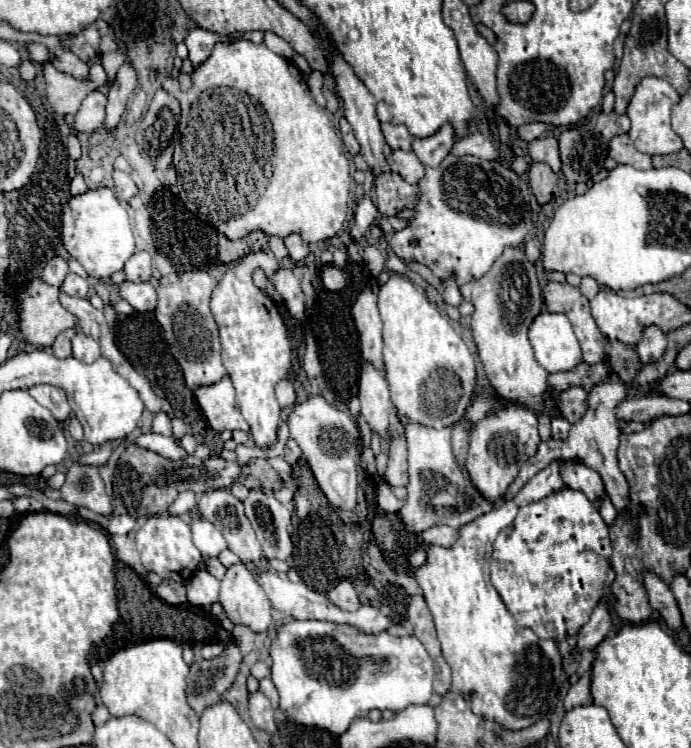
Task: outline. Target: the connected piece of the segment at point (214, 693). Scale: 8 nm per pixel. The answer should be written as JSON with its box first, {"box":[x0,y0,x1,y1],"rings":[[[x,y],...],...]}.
{"box":[187,643,241,715],"rings":[[[229,643],[215,659],[195,661],[187,677],[187,699],[191,707],[201,715],[203,709],[221,701],[221,695],[233,685],[239,667],[241,651],[235,643]]]}

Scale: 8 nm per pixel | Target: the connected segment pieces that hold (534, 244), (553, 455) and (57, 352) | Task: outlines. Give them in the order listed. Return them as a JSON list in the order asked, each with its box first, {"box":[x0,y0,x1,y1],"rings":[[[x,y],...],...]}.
[{"box":[525,237,541,263],"rings":[[[531,237],[527,243],[525,243],[525,255],[531,263],[537,263],[541,259],[541,241],[537,237]]]},{"box":[505,373,629,515],"rings":[[[609,373],[607,379],[603,379],[601,383],[597,383],[591,391],[589,391],[589,407],[587,407],[587,413],[583,415],[583,419],[579,423],[575,423],[571,427],[571,433],[569,433],[569,439],[567,441],[543,441],[537,449],[537,453],[533,457],[529,457],[525,461],[525,465],[519,469],[519,475],[517,479],[509,485],[507,493],[505,493],[505,501],[513,499],[519,489],[531,479],[535,477],[541,469],[545,469],[553,459],[571,459],[571,457],[579,457],[579,463],[595,469],[601,477],[603,477],[603,483],[605,483],[605,489],[607,489],[607,495],[611,499],[611,503],[615,505],[617,513],[619,515],[625,515],[627,513],[627,505],[629,505],[629,485],[627,485],[627,479],[625,475],[621,473],[619,465],[617,465],[617,447],[619,447],[619,419],[617,419],[617,407],[619,403],[623,403],[627,399],[627,387],[623,385],[623,381],[619,379],[617,373]]]},{"box":[53,329,75,359],"rings":[[[67,329],[67,331],[63,331],[63,333],[59,333],[59,337],[55,339],[55,343],[53,343],[53,355],[57,357],[57,359],[67,359],[67,357],[71,357],[71,339],[73,339],[73,335],[75,335],[75,329]]]}]

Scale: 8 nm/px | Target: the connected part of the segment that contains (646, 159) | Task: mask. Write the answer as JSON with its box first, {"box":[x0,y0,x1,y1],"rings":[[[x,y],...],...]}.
{"box":[609,135,651,169],"rings":[[[617,135],[611,139],[609,157],[613,157],[617,163],[625,163],[635,169],[651,169],[651,157],[639,153],[635,145],[631,145],[629,135]]]}

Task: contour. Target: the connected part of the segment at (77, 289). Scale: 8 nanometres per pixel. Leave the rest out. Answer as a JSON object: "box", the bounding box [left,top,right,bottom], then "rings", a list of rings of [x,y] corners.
{"box":[61,273,89,297],"rings":[[[69,273],[61,285],[61,291],[65,293],[71,293],[75,297],[87,297],[89,293],[89,281],[85,281],[83,277],[75,275],[75,273]]]}

